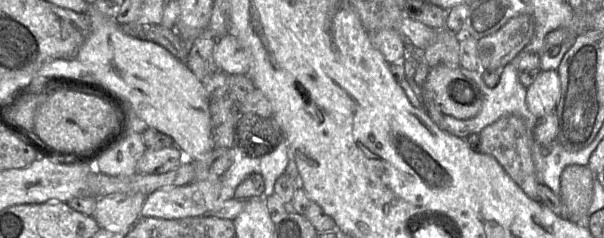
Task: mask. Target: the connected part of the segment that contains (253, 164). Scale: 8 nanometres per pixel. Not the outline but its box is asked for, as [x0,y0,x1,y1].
[220,149,260,200]

